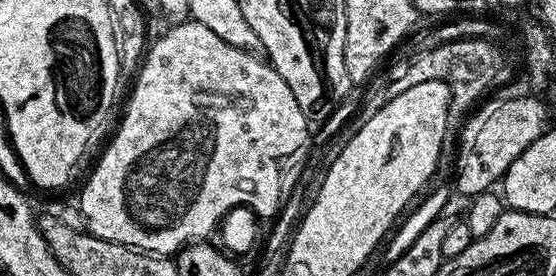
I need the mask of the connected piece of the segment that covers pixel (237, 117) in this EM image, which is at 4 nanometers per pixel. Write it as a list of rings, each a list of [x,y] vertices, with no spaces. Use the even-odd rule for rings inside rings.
[[[192,20],[178,22],[168,28],[170,30],[154,46],[152,43],[148,47],[141,68],[137,71],[135,81],[132,83],[134,84],[133,95],[129,98],[125,119],[122,120],[117,135],[110,140],[109,147],[102,152],[93,175],[86,180],[85,187],[81,190],[81,202],[79,201],[79,209],[84,219],[83,226],[88,233],[95,235],[96,238],[111,240],[115,244],[130,246],[132,250],[143,250],[147,254],[158,256],[176,255],[186,246],[208,239],[210,237],[208,234],[218,229],[225,214],[237,206],[245,206],[253,210],[258,219],[265,220],[269,217],[272,219],[283,205],[281,161],[291,157],[301,145],[304,147],[310,141],[308,130],[310,127],[303,116],[303,108],[299,108],[295,95],[291,93],[291,88],[287,88],[283,76],[279,76],[279,72],[275,72],[264,57],[249,54],[246,50],[239,48],[231,48],[231,44],[219,40],[215,32],[203,28],[203,24]]]

